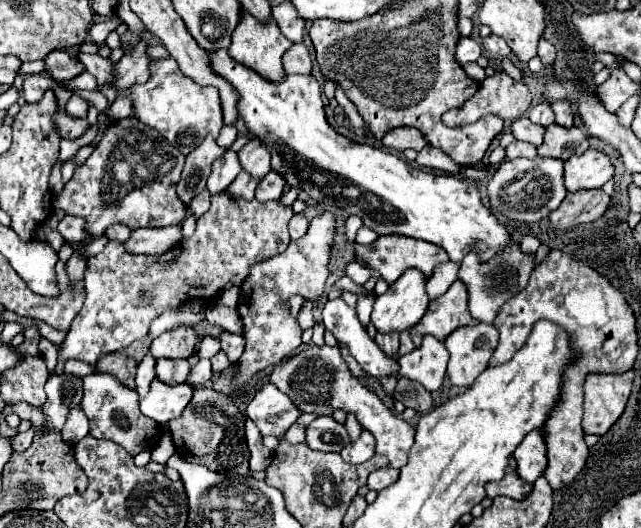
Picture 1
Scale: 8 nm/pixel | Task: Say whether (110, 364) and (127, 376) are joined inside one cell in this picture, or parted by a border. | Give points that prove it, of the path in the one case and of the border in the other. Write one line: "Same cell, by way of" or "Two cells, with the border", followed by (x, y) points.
Same cell, by way of (119, 369)

